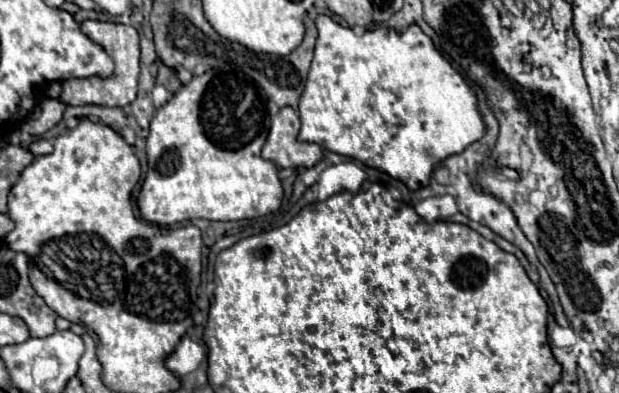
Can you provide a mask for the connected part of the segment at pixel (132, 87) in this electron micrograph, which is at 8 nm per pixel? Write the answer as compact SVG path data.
M83 21L81 31L111 55L115 61L115 71L109 77L85 77L85 79L67 79L63 83L61 101L65 105L105 105L105 107L125 107L137 95L137 77L139 77L139 35L131 25L109 23L109 21Z

